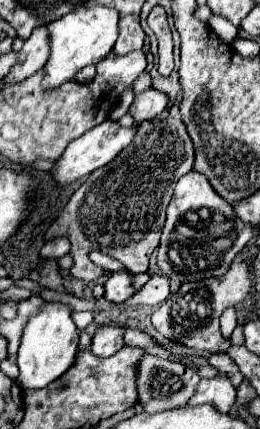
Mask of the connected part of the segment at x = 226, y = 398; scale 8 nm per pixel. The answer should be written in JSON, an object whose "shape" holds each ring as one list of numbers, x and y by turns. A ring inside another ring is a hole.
{"shape":[[220,373,216,379,202,379,200,385,196,387,196,393,190,397,188,405,194,407,210,403,220,413,228,413,234,401,236,401,236,389,232,387,230,379,224,373]]}

